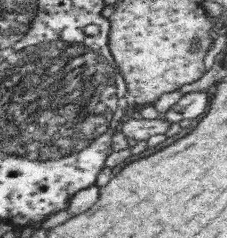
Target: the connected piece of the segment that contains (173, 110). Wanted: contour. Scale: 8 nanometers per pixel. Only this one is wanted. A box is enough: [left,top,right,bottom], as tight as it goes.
[159,89,211,123]

